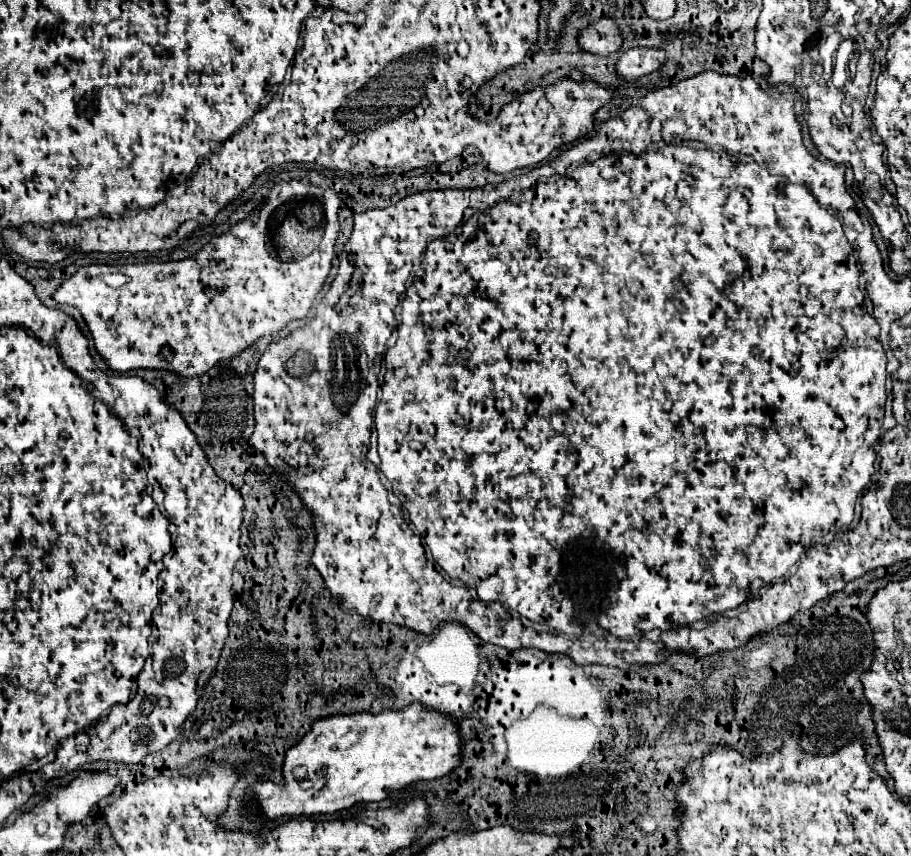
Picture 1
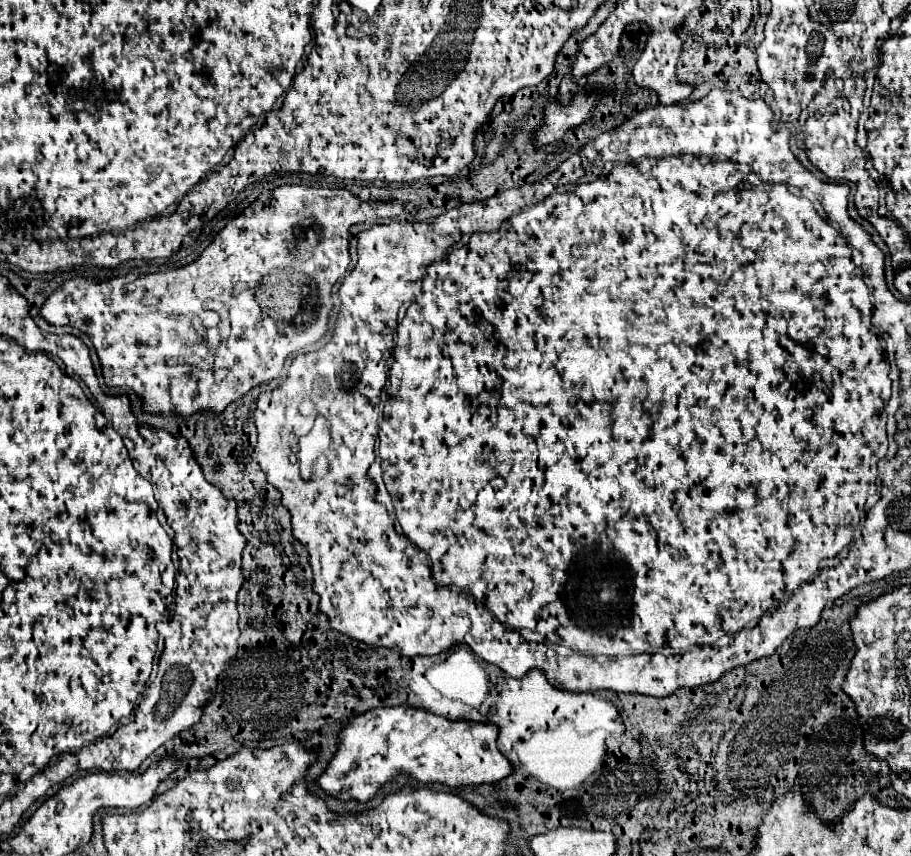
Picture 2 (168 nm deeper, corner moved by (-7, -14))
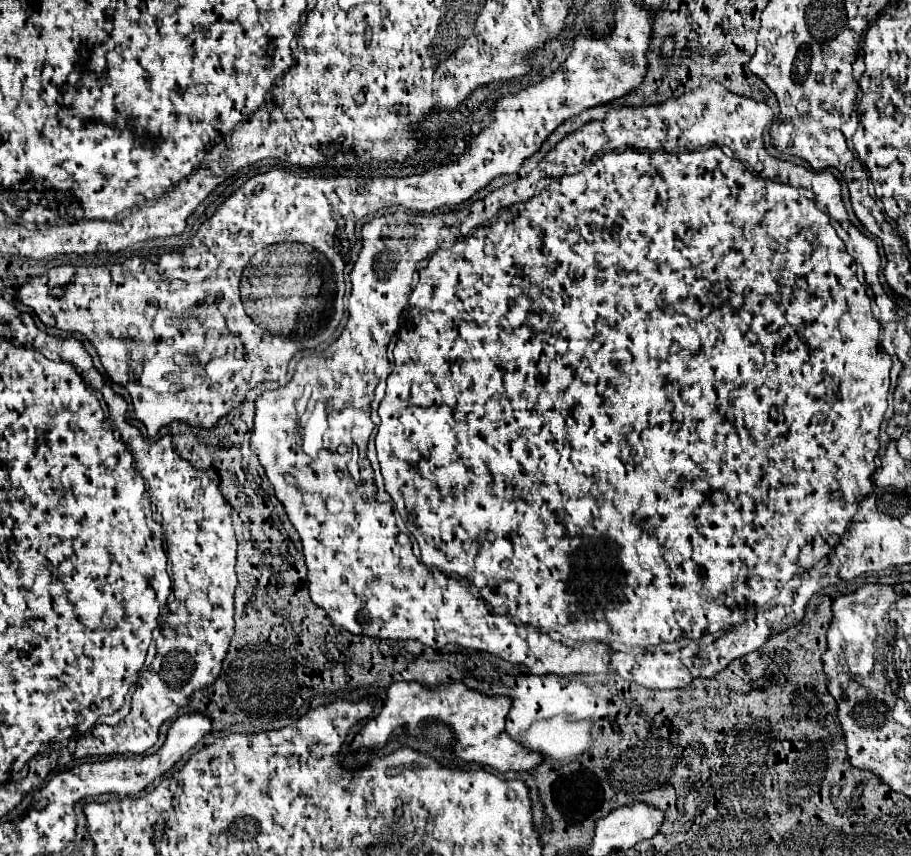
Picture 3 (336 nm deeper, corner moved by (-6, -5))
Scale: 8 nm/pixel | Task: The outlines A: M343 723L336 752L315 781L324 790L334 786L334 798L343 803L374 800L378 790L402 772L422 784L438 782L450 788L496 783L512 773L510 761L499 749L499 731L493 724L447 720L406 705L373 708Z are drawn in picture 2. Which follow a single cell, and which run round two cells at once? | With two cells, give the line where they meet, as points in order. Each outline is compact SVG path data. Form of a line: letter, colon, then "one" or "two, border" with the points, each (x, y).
A: one

